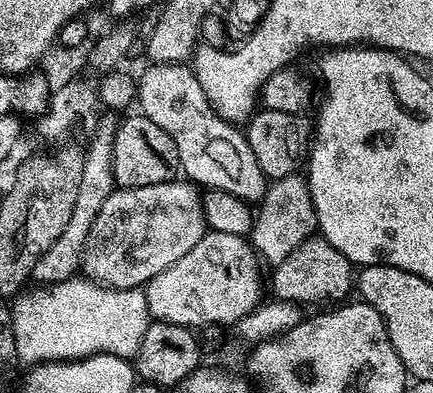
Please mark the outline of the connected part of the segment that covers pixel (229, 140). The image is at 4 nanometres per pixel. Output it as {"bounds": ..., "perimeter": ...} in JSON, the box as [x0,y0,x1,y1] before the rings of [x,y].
{"bounds":[136,62,268,204],"perimeter":[[[160,62],[147,67],[136,78],[136,106],[142,109],[139,110],[141,117],[152,120],[152,124],[164,128],[164,132],[172,136],[181,173],[206,190],[228,192],[251,204],[261,202],[268,185],[266,174],[260,164],[256,164],[245,133],[210,107],[193,69],[177,62]]]}

